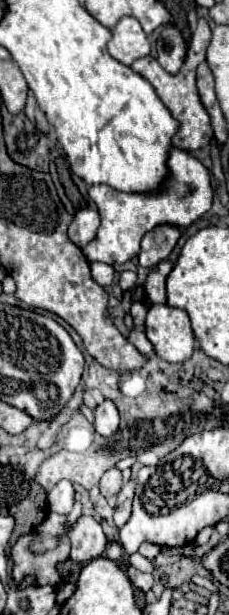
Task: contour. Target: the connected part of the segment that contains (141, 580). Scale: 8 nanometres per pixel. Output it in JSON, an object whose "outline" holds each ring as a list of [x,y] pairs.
{"outline":[[[129,567],[129,569],[127,569],[127,575],[129,575],[131,583],[133,583],[135,587],[139,587],[141,591],[149,591],[149,589],[153,587],[153,575],[149,575],[149,573],[141,573],[141,571],[137,571],[135,567]]]}

